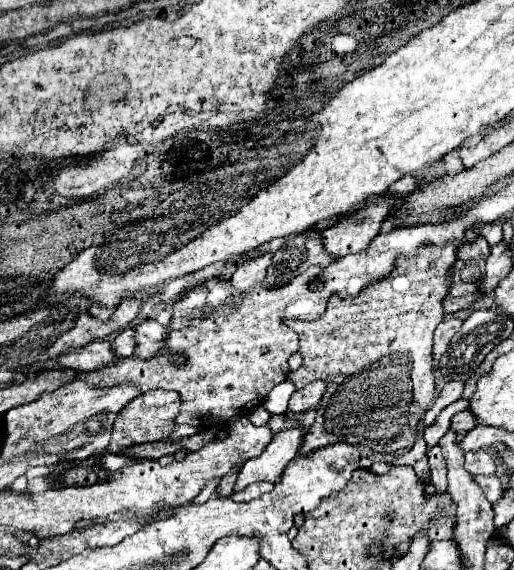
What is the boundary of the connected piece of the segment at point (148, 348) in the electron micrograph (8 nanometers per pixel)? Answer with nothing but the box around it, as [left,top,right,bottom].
[134,320,166,358]

